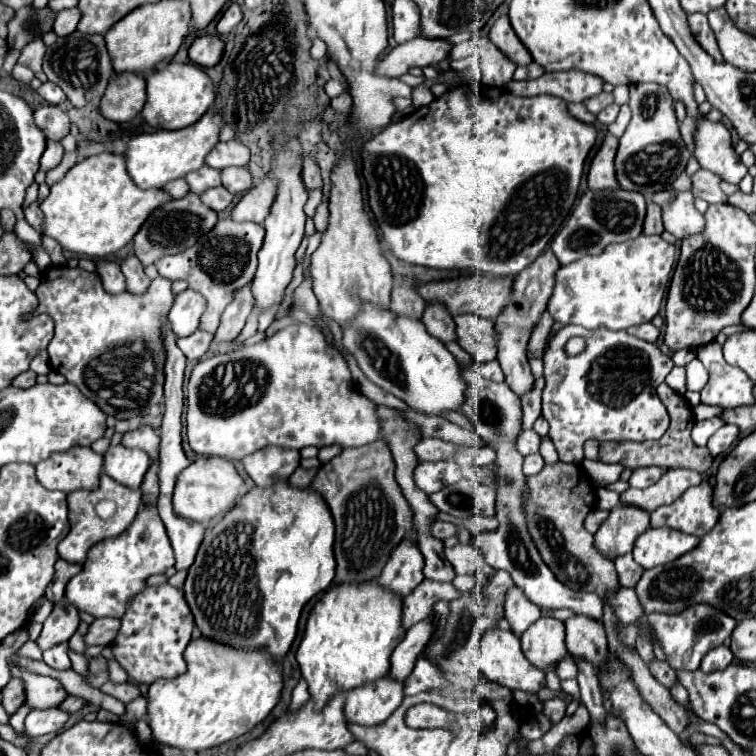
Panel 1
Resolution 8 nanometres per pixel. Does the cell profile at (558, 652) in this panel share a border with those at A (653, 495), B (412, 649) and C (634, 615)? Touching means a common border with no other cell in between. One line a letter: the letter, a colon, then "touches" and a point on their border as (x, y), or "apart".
A: apart
B: apart
C: apart

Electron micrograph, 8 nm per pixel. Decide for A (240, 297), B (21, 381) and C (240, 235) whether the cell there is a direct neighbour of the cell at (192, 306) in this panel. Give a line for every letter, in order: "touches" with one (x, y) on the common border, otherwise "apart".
A: apart
B: apart
C: touches (205, 303)

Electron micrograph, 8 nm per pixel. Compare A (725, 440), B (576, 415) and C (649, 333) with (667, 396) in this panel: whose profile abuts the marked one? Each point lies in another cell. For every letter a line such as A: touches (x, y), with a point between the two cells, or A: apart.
A: touches (709, 451)
B: touches (648, 439)
C: apart

